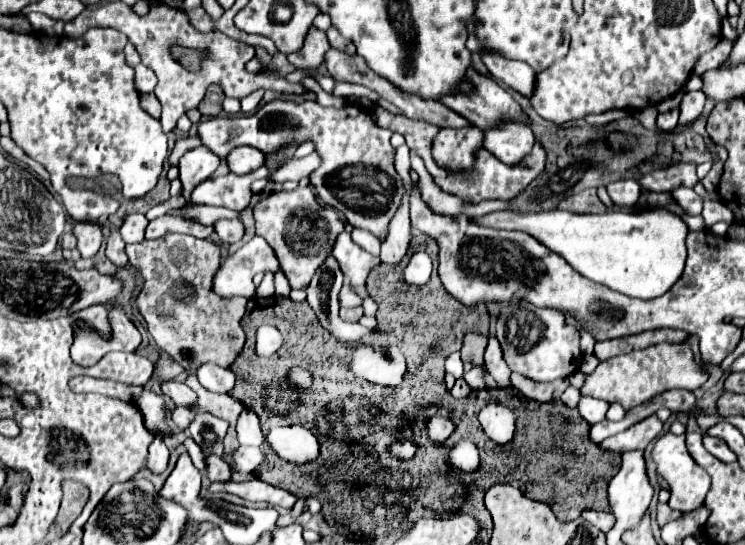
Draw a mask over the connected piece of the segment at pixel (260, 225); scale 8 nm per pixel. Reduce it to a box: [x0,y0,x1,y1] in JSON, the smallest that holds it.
[254,188,344,290]

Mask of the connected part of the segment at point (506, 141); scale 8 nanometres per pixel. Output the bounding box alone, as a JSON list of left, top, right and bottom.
[484,122,536,164]

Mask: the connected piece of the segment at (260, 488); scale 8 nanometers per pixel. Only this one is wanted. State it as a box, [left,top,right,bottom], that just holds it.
[210,478,298,506]

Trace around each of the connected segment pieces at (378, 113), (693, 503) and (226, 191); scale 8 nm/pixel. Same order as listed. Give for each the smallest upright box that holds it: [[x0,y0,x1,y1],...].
[[374,106,436,172],[652,432,710,512],[190,168,268,210]]

